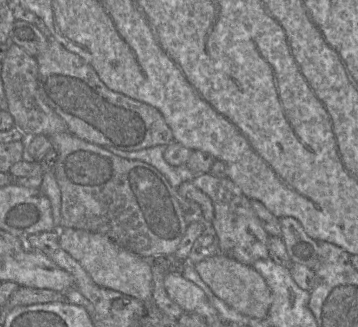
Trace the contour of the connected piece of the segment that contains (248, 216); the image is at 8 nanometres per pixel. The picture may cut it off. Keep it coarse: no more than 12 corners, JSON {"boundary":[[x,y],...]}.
{"boundary":[[197,175],[214,206],[221,254],[252,266],[270,257],[266,232],[229,178]]}

